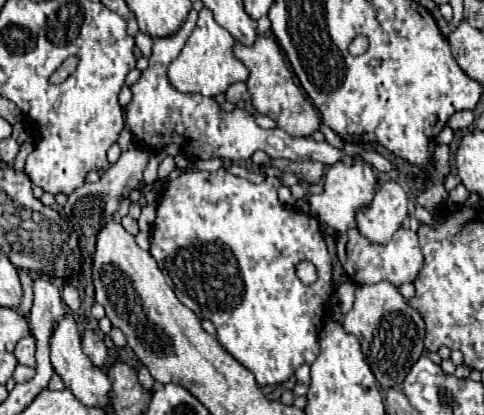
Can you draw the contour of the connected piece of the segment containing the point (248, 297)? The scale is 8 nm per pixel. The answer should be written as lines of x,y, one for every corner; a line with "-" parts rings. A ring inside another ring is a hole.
223,168
215,172
181,174
171,180
161,196
151,238
151,256
179,302
191,308
199,318
209,318
215,324
219,344
255,374
259,386
283,384
301,364
315,362
319,356
315,318
321,318
327,300
335,292
333,264
317,218
307,218
307,214
283,206
277,198
279,184
275,176
267,176
263,182
255,184
-
301,260
309,260
317,268
319,278
313,284
313,292
311,286
305,286
295,274
295,266

